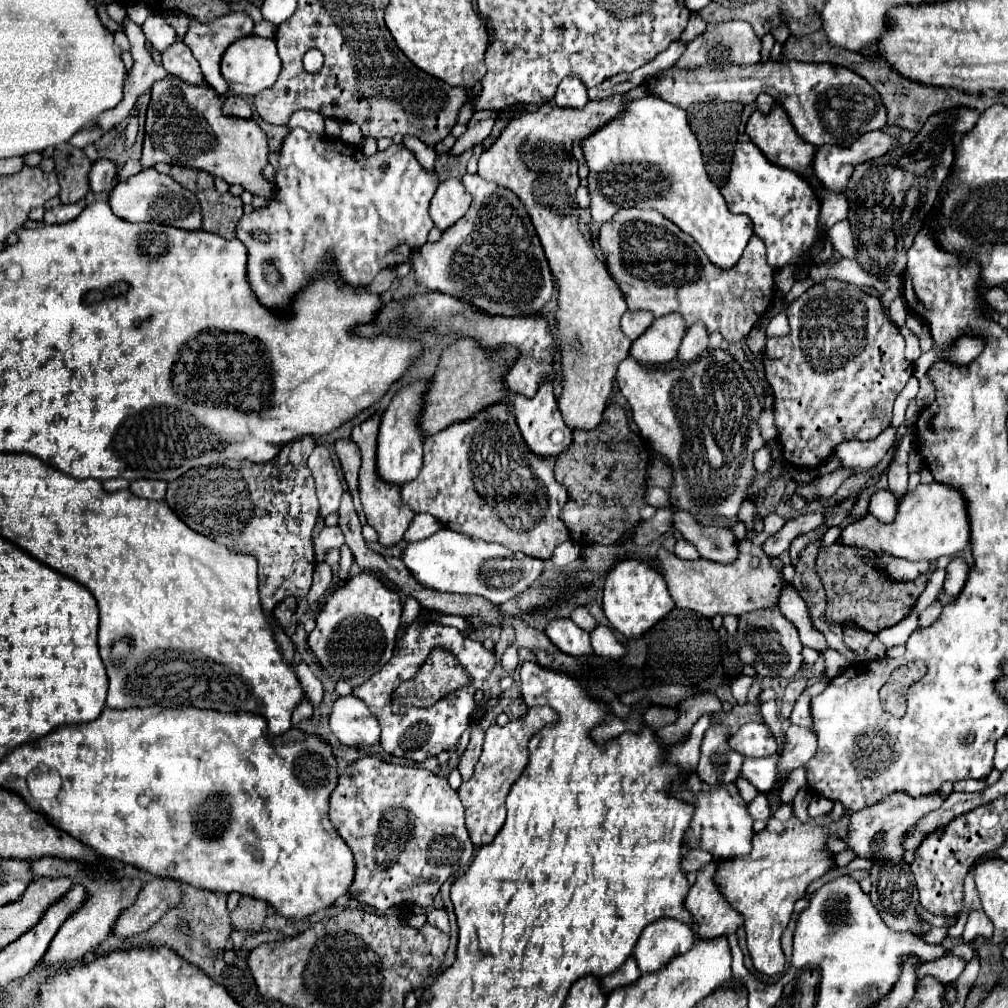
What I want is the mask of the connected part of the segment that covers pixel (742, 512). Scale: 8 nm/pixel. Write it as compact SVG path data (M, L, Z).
M750 500L742 502L742 506L740 506L740 510L738 510L738 518L746 524L748 530L754 528L754 516L756 516L756 508L752 506L752 502L750 502Z

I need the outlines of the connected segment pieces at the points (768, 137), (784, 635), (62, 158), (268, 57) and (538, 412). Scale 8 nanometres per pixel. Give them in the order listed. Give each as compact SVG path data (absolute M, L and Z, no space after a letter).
M776 102L768 114L762 114L760 110L752 112L752 116L746 124L746 134L752 138L752 142L764 152L764 156L770 162L776 162L778 166L786 166L788 170L794 170L794 172L808 178L808 172L812 170L810 162L814 158L816 146L812 146L808 142L802 142L800 134L794 130L794 124L790 122L790 118L788 118L788 114L786 114L786 110L780 102Z
M778 606L768 610L754 610L738 616L738 656L744 664L756 668L760 676L782 676L792 678L802 666L802 644L796 626L780 612Z
M64 142L54 148L52 158L56 162L56 174L62 188L60 190L62 204L74 204L86 198L86 194L90 192L88 174L94 162L84 154L84 150Z
M256 34L244 36L228 46L226 54L222 56L222 76L226 78L230 92L234 94L248 94L254 96L266 88L270 88L282 70L282 60L276 50L274 38L262 38Z
M544 378L538 386L538 392L528 398L524 394L516 394L512 400L514 406L514 416L518 422L518 428L528 444L528 448L538 454L538 456L552 456L552 454L560 454L562 450L568 450L572 444L572 430L564 424L560 410L556 406L556 396L554 396L554 388L550 378Z

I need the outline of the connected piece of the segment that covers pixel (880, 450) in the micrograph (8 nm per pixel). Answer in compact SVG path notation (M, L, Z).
M888 426L878 438L870 440L870 442L842 442L842 446L838 446L836 456L842 464L842 468L852 470L852 474L860 474L860 472L868 472L870 468L874 468L878 462L882 462L888 454L888 450L892 448L896 438L896 428Z

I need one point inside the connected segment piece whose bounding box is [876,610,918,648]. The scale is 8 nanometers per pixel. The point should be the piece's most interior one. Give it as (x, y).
(895, 635)

